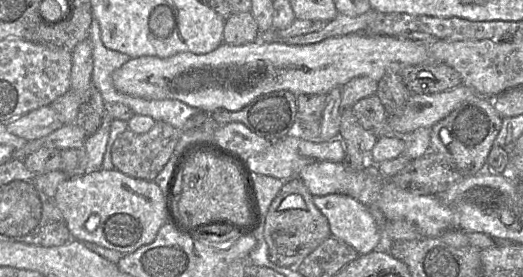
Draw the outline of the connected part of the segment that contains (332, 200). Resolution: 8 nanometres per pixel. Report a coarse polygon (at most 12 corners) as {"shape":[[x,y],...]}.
{"shape":[[345,194],[313,196],[331,235],[359,255],[382,232],[369,209]]}

